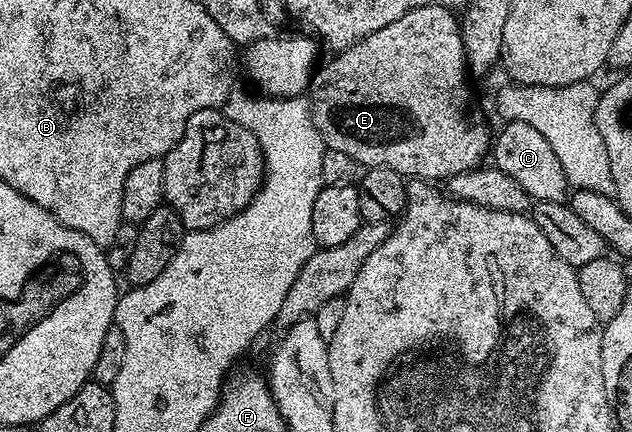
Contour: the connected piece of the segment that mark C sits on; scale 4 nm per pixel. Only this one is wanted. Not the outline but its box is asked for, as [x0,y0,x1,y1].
[492,121,572,202]

